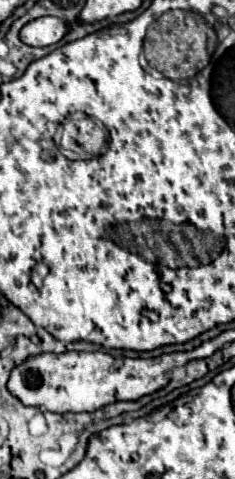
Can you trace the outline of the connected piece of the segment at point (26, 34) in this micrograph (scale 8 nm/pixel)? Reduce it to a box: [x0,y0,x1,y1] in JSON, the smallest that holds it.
[20,16,68,46]

